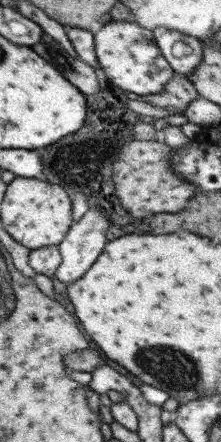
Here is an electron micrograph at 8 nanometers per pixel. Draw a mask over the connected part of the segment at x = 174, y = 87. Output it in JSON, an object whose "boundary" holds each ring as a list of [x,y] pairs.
{"boundary":[[[174,74],[162,92],[142,96],[142,99],[154,107],[168,109],[172,114],[184,114],[190,102],[198,97],[198,91],[188,77]]]}

